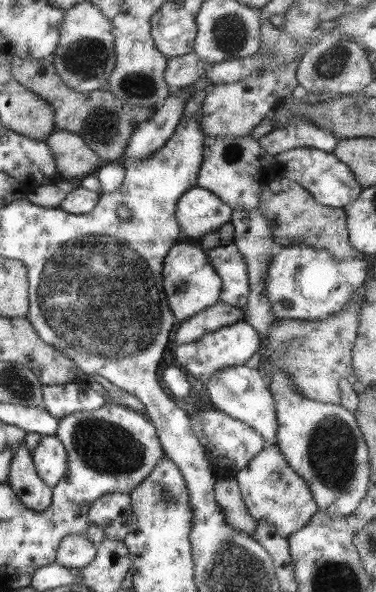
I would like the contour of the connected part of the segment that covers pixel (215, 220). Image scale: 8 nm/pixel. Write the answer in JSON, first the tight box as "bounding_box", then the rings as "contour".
{"bounding_box":[178,187,233,238],"contour":[[[191,187],[178,200],[179,229],[190,238],[202,238],[218,231],[231,220],[233,209],[217,195],[201,187]]]}

